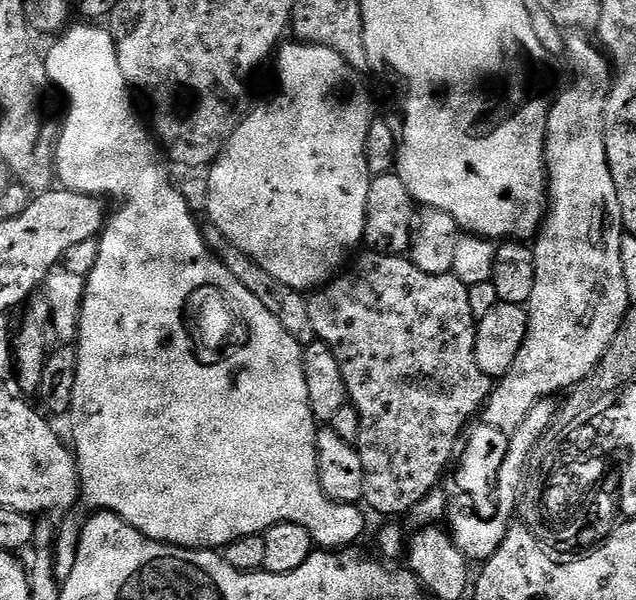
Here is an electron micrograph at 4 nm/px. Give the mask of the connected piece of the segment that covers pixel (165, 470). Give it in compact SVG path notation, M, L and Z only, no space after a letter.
M87 25L91 27L74 27L68 26L66 30L58 36L59 39L51 48L48 49L47 55L45 51L45 66L47 68L47 78L50 86L60 87L63 95L67 99L71 99L71 104L67 107L67 116L63 119L63 128L59 131L59 140L55 143L55 151L53 150L53 171L64 188L68 191L79 191L83 195L93 195L96 197L106 197L108 200L116 199L117 202L123 203L123 207L119 207L115 212L110 212L109 218L106 220L105 226L98 236L99 252L97 253L96 265L87 276L85 276L85 286L83 288L83 304L81 305L81 313L79 314L79 333L77 336L77 350L79 352L79 360L77 361L77 385L73 385L73 401L69 412L69 420L71 419L71 435L75 438L73 442L73 454L75 464L79 466L79 489L81 494L78 501L71 507L70 511L64 514L64 519L58 524L55 536L54 553L54 575L57 576L62 583L67 580L76 564L77 549L80 545L80 535L83 527L98 510L111 511L115 515L120 515L125 522L133 529L137 529L145 537L149 537L158 543L169 543L173 547L189 547L192 549L222 549L228 543L237 541L241 535L262 535L264 531L269 530L273 525L278 523L292 523L293 525L305 525L305 529L309 529L309 533L315 538L316 544L323 549L347 549L355 543L363 535L363 530L367 527L367 519L363 516L364 508L353 503L338 503L333 501L321 489L321 481L319 480L319 470L317 469L317 445L315 444L315 432L317 430L317 420L313 409L309 405L309 388L305 385L305 369L303 368L303 348L304 344L296 341L292 335L285 329L285 325L281 325L281 321L277 321L277 317L273 317L273 313L269 313L269 309L265 309L265 305L261 305L261 301L257 301L257 297L253 297L253 293L249 293L249 289L245 289L245 285L241 285L241 281L237 281L237 277L233 277L233 273L229 273L229 269L225 269L225 265L221 265L218 259L212 255L209 248L203 240L203 233L200 224L195 224L196 216L193 214L191 207L185 201L182 190L178 186L171 184L171 179L167 176L167 171L163 168L165 164L164 156L161 154L160 148L153 142L153 135L145 126L144 120L131 112L131 99L129 88L125 77L119 69L119 62L116 59L116 36L111 36L105 28L99 27L103 25Z

